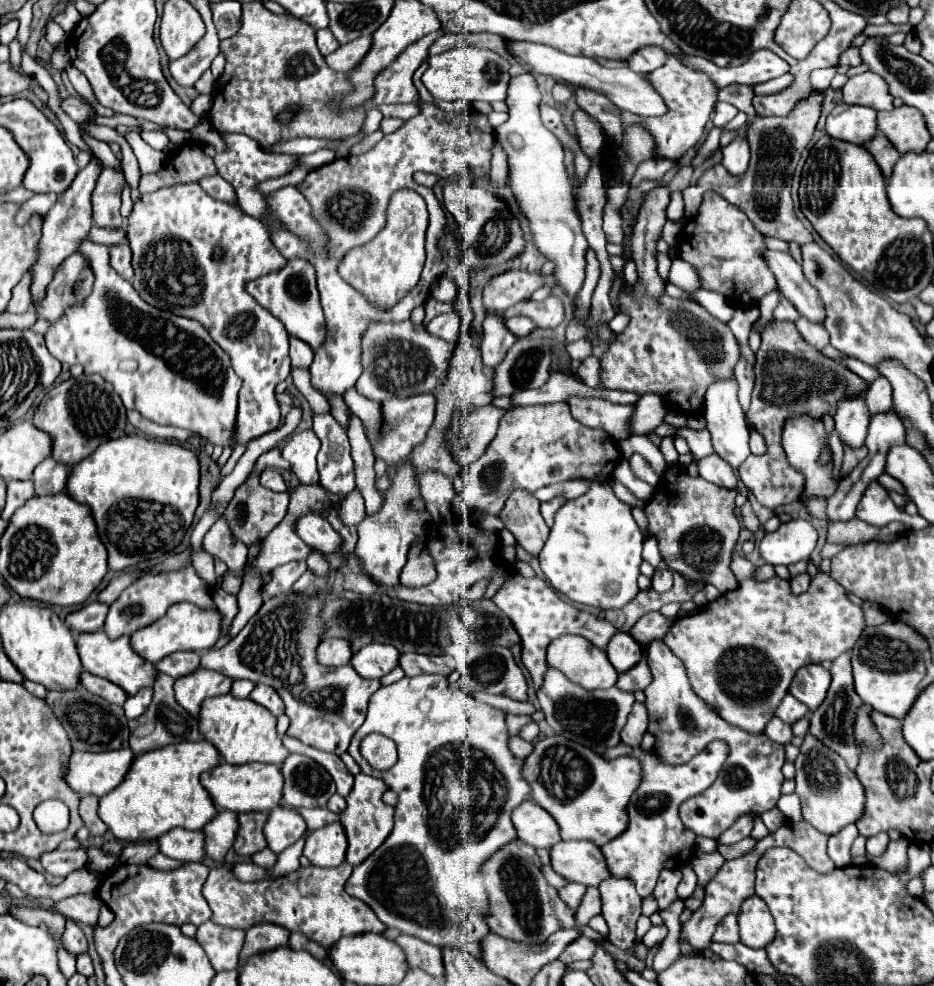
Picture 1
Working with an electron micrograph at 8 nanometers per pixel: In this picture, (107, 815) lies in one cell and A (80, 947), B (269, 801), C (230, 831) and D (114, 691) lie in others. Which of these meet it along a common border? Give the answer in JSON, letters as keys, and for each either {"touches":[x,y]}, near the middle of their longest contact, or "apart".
{"A":"apart","B":{"touches":[205,788]},"C":{"touches":[210,820]},"D":"apart"}

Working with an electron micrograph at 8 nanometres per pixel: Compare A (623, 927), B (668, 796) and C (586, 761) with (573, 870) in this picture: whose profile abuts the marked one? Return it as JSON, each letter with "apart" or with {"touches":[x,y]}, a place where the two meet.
{"A":{"touches":[603,880]},"B":{"touches":[604,861]},"C":{"touches":[582,839]}}

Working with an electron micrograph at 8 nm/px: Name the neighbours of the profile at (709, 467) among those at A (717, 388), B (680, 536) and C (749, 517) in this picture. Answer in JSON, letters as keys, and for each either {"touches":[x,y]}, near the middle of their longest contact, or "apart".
{"A":{"touches":[725,461]},"B":{"touches":[716,484]},"C":"apart"}

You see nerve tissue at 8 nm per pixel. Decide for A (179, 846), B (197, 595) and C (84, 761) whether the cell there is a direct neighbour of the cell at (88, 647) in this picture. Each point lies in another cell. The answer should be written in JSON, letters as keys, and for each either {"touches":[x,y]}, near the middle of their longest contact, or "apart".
{"A":"apart","B":{"touches":[114,638]},"C":"apart"}

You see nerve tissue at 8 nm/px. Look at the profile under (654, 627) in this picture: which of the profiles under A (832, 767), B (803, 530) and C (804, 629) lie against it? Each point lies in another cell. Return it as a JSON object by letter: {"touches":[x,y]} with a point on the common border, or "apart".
{"A":"apart","B":"apart","C":{"touches":[669,629]}}

